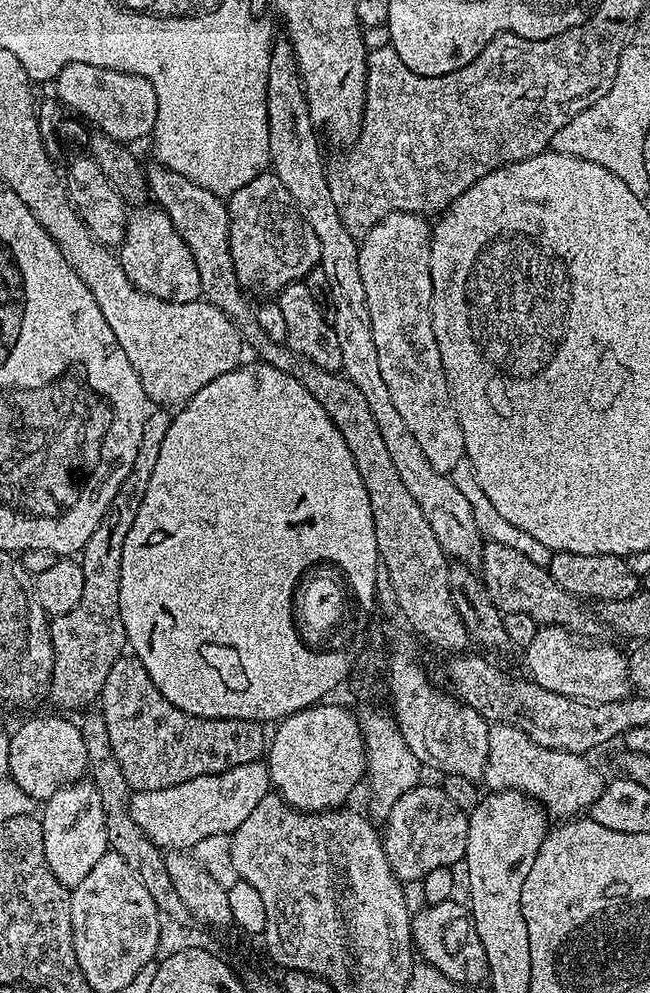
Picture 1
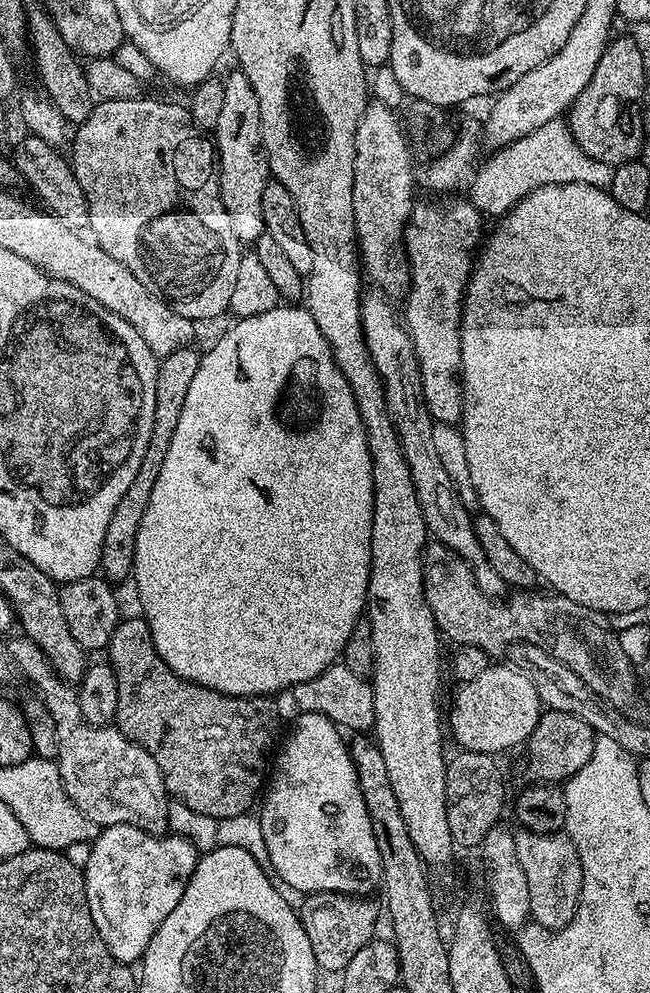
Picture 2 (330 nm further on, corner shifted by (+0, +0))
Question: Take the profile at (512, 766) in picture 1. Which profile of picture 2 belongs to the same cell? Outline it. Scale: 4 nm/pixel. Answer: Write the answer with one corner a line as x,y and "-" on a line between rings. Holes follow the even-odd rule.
520,830
515,833
518,862
530,885
531,919
558,932
572,921
582,894
582,862
574,842
563,831
534,833

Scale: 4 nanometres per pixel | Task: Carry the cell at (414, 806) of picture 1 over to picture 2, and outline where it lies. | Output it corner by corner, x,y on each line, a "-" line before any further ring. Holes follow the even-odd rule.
313,892
304,896
304,904
299,908
300,921
306,930
306,938
310,938
310,947
314,949
317,969
323,972
340,974
344,968
359,952
360,948
374,940
376,932
376,908
371,904
371,899
357,898
346,893
338,892

